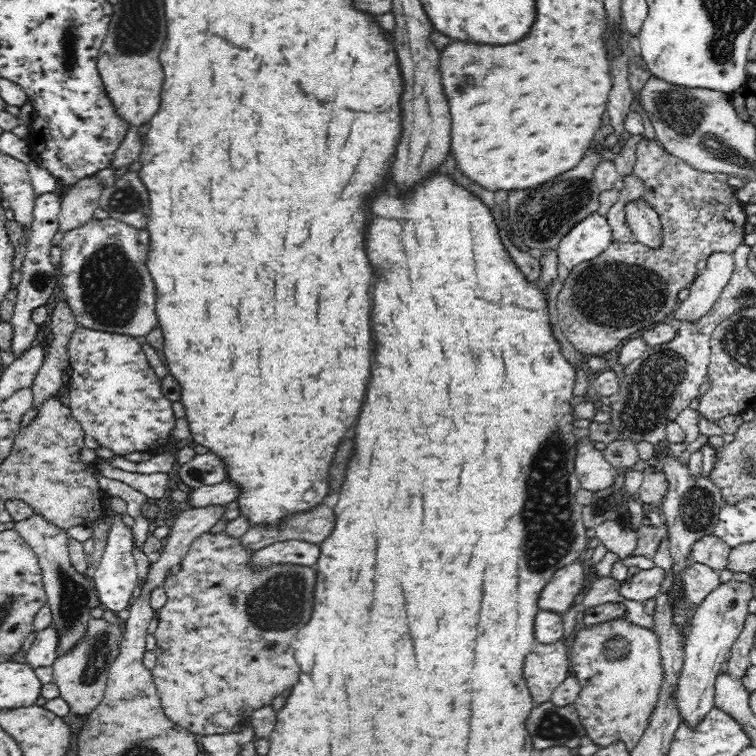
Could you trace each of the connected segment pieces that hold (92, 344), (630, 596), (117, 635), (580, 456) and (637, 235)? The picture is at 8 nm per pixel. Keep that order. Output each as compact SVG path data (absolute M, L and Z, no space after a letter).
M78 326L66 345L69 356L68 397L73 419L102 447L124 457L133 452L153 452L169 443L176 425L172 402L162 393L161 379L148 364L136 337Z
M660 567L641 569L627 581L622 581L618 586L618 591L628 600L637 600L643 603L660 594L660 584L666 574L667 570Z
M92 617L88 621L83 639L80 639L79 643L68 653L55 659L52 666L52 682L58 685L60 697L68 703L71 712L89 715L104 698L108 682L108 668L111 668L112 662L115 662L124 636L124 631L119 628L118 624L111 624L103 617Z
M578 439L577 447L575 473L581 488L600 491L620 481L621 472L606 461L602 451L596 450L593 441Z
M643 197L626 202L625 219L634 240L650 247L658 248L662 242L662 227L654 207Z

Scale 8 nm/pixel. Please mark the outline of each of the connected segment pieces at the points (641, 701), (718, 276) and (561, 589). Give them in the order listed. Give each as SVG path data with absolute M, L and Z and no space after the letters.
M613 616L609 621L596 623L576 632L572 648L569 648L569 661L581 686L580 694L573 705L585 730L585 736L599 747L620 740L631 751L648 726L664 678L658 635L652 629L636 625L629 619Z
M716 252L708 256L705 269L689 286L689 295L679 303L679 307L674 311L674 318L679 322L692 322L708 314L720 298L720 293L728 284L734 269L733 253Z
M582 560L560 568L542 589L540 600L538 600L539 610L562 615L573 602L581 598L580 592L586 579L586 568Z

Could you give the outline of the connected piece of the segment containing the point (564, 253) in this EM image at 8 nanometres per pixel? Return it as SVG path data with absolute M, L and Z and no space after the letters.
M590 213L560 239L556 252L558 264L570 272L580 263L604 252L611 242L612 229L606 216Z

